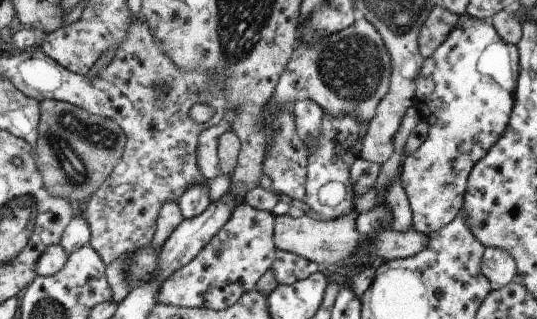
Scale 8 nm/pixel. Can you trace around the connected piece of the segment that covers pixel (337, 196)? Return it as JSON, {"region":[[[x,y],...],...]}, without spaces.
{"region":[[[325,114],[323,121],[324,134],[320,137],[320,142],[315,148],[309,148],[305,203],[319,213],[323,220],[336,220],[352,211],[365,213],[380,202],[373,188],[355,194],[352,182],[352,165],[360,157],[367,124],[353,115],[333,118],[330,114]]]}

